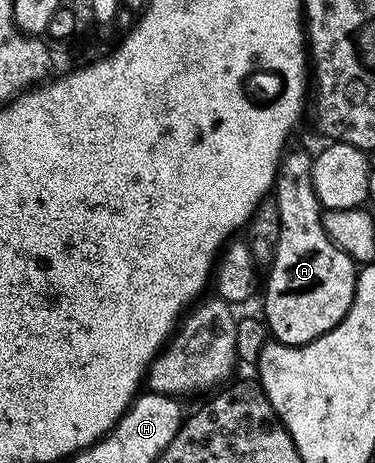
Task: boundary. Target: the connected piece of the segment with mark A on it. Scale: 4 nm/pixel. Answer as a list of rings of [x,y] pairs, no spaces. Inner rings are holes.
[[[288,150],[275,174],[273,188],[281,217],[281,237],[275,258],[269,264],[263,315],[271,330],[270,338],[290,347],[304,347],[326,331],[332,331],[349,313],[355,296],[357,264],[325,233],[324,208],[315,195],[312,162],[312,152]]]

